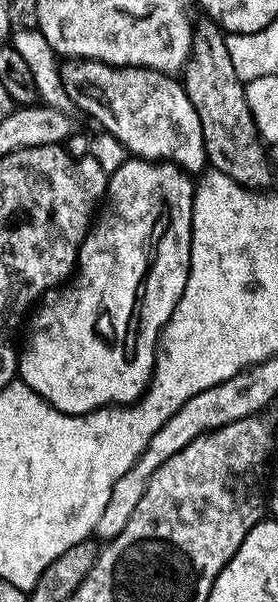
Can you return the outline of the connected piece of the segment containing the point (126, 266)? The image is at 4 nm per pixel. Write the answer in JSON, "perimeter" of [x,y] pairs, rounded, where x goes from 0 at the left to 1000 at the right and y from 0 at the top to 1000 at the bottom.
{"perimeter":[[[457,261],[439,274],[392,291],[381,326],[353,346],[324,384],[284,410],[284,435],[263,452],[263,462],[237,473],[187,477],[155,488],[133,505],[133,515],[108,525],[115,530],[112,545],[97,550],[97,571],[86,576],[79,571],[65,585],[65,628],[90,640],[104,640],[104,646],[137,653],[165,669],[187,669],[209,683],[252,689],[302,689],[345,683],[356,676],[489,669],[529,648],[529,640],[543,635],[543,618],[558,615],[558,580],[572,575],[572,556],[665,480],[665,467],[687,458],[687,342],[698,332],[701,304],[691,292],[622,271]]]}

